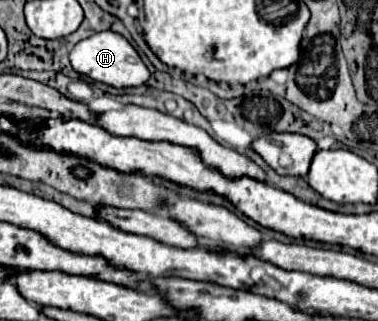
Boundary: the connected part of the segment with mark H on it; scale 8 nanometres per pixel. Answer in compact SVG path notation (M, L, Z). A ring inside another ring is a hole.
M112 30L96 32L96 34L88 36L86 40L80 40L70 52L70 62L78 74L88 76L94 82L104 82L104 84L110 84L116 88L142 86L150 78L150 72L148 72L146 64L142 62L142 58L138 56L138 52L134 50L134 46L124 36L120 36Z

